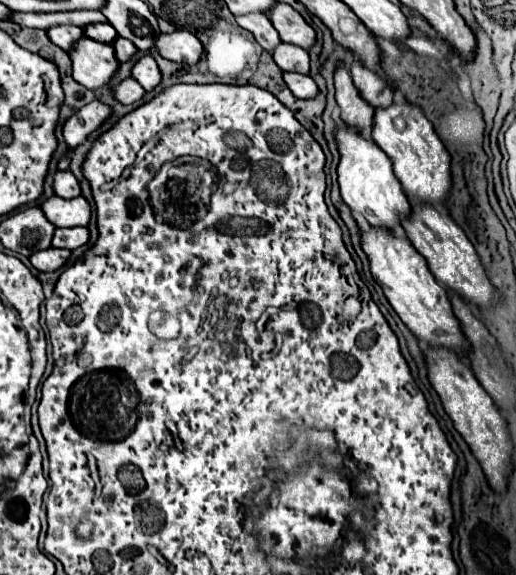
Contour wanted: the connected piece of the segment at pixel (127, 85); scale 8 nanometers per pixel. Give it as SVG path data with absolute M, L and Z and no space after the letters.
M123 79L121 83L117 83L113 89L111 89L113 97L123 103L123 105L131 105L135 101L139 101L145 93L145 89L141 89L141 85L135 81L135 79Z

